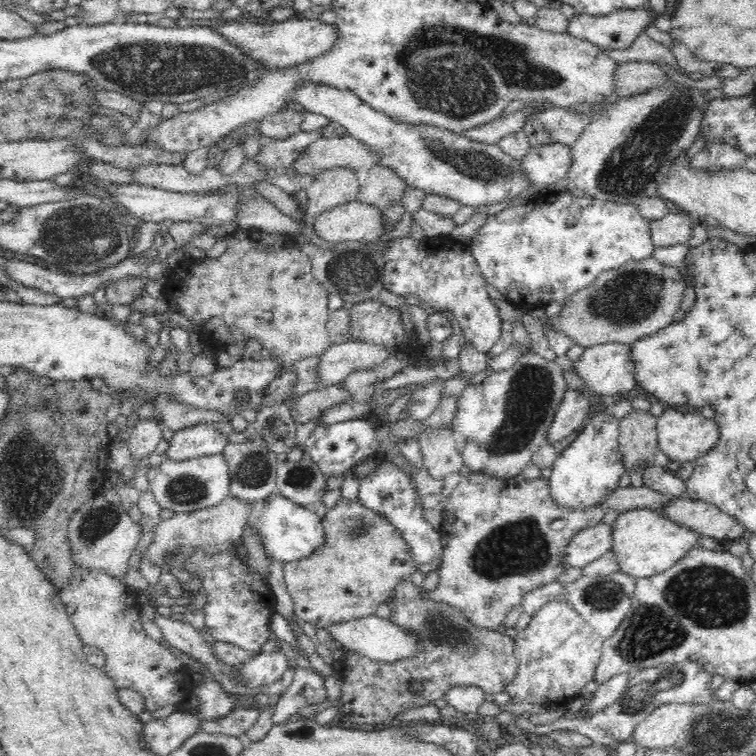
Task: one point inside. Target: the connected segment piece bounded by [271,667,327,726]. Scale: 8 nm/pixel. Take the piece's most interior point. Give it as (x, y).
(307, 688)

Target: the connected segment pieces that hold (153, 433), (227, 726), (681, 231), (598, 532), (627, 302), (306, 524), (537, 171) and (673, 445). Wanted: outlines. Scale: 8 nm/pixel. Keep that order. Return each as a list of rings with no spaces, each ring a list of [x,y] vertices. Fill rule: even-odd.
[[[153,418],[139,419],[135,422],[128,440],[129,454],[133,460],[144,460],[156,450],[162,438],[160,429]]]
[[[244,704],[237,705],[226,718],[204,720],[200,726],[200,731],[243,738],[248,730],[256,724],[258,718],[260,718],[260,709],[255,706],[248,708]]]
[[[668,213],[662,220],[650,222],[652,241],[656,246],[674,246],[674,244],[688,243],[694,234],[694,222],[690,215],[680,216],[679,213]]]
[[[596,524],[574,536],[573,542],[566,550],[565,562],[569,567],[585,568],[605,556],[608,551],[612,551],[613,545],[613,524]]]
[[[653,257],[640,260],[640,262],[628,262],[620,268],[600,272],[600,276],[594,280],[594,284],[580,290],[578,294],[570,296],[569,304],[566,304],[560,312],[560,316],[552,318],[544,317],[543,313],[537,313],[542,326],[548,325],[552,329],[566,331],[576,344],[582,347],[596,346],[608,343],[633,344],[637,340],[652,336],[656,332],[674,323],[674,316],[682,306],[682,300],[686,298],[686,290],[694,288],[694,275],[690,275],[688,263],[685,264],[686,272],[674,266],[666,266]]]
[[[278,494],[270,496],[270,500],[254,502],[253,514],[248,526],[255,526],[263,537],[266,554],[269,558],[278,558],[286,563],[298,563],[312,559],[316,551],[322,551],[327,544],[327,533],[323,518],[316,516],[314,509],[302,507]]]
[[[554,143],[531,146],[523,160],[523,168],[537,191],[544,192],[547,186],[571,174],[574,156],[569,144]]]
[[[666,409],[658,417],[658,446],[670,461],[690,462],[708,454],[720,440],[720,425],[701,413]]]

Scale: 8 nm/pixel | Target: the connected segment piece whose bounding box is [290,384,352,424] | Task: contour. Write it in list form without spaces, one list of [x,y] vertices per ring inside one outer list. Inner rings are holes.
[[[327,385],[326,388],[299,395],[290,404],[290,414],[298,424],[306,424],[312,418],[319,418],[327,408],[350,400],[351,395],[342,386]]]

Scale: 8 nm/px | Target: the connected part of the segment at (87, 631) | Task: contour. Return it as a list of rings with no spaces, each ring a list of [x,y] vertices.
[[[74,565],[72,580],[63,587],[57,588],[62,604],[66,607],[68,616],[86,647],[96,647],[106,655],[103,667],[106,674],[114,679],[119,689],[134,689],[146,697],[146,710],[154,712],[164,706],[173,704],[180,707],[187,702],[194,687],[189,667],[169,652],[169,648],[162,647],[156,640],[152,640],[142,628],[140,611],[142,606],[136,598],[136,591],[126,584],[123,578],[113,576],[106,570],[89,570]]]

